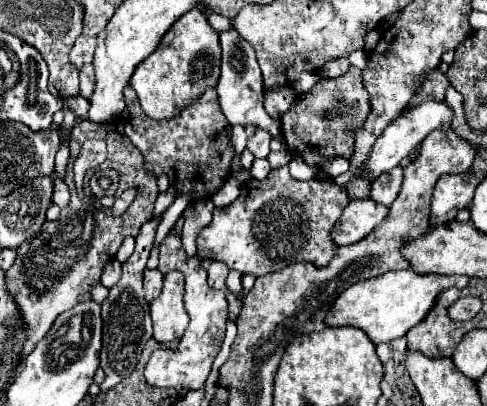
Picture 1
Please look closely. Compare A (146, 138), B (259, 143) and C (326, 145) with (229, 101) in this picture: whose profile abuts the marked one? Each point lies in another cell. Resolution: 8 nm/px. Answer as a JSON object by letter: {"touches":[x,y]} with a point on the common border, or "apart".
{"A":{"touches":[221,107]},"B":{"touches":[265,129]},"C":{"touches":[281,128]}}

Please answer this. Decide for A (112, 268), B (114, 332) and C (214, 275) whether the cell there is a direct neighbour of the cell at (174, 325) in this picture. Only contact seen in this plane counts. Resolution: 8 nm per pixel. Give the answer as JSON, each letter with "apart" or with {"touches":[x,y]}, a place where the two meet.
{"A":"apart","B":{"touches":[151,319]},"C":"apart"}

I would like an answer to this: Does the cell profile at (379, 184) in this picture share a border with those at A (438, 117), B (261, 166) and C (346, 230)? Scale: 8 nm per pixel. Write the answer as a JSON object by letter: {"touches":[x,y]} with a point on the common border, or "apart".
{"A":{"touches":[386,171]},"B":"apart","C":{"touches":[379,202]}}

